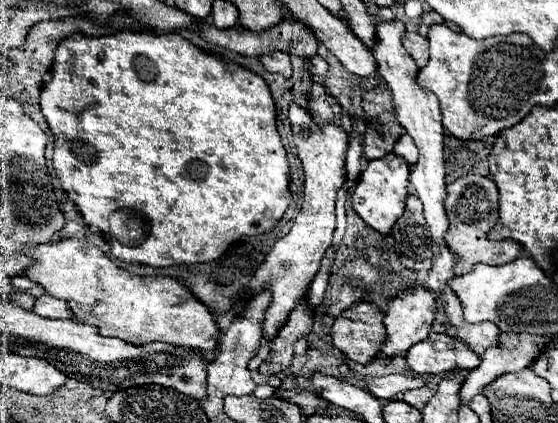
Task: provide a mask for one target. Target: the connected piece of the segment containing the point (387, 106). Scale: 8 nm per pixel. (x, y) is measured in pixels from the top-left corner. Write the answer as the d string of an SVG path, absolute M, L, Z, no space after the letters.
M374 86L362 96L362 120L366 124L364 156L368 160L390 154L394 142L406 132L396 122L390 92L386 90L386 86Z

